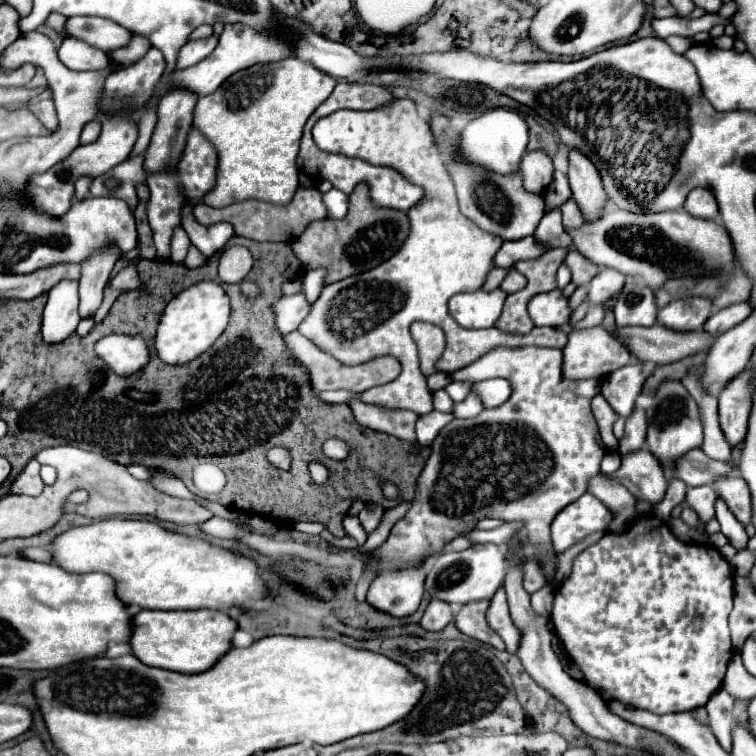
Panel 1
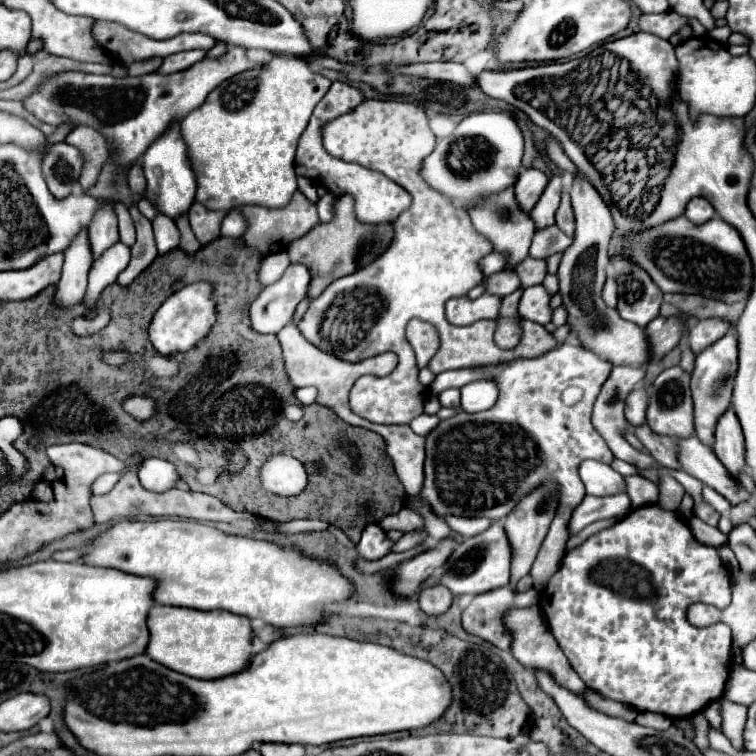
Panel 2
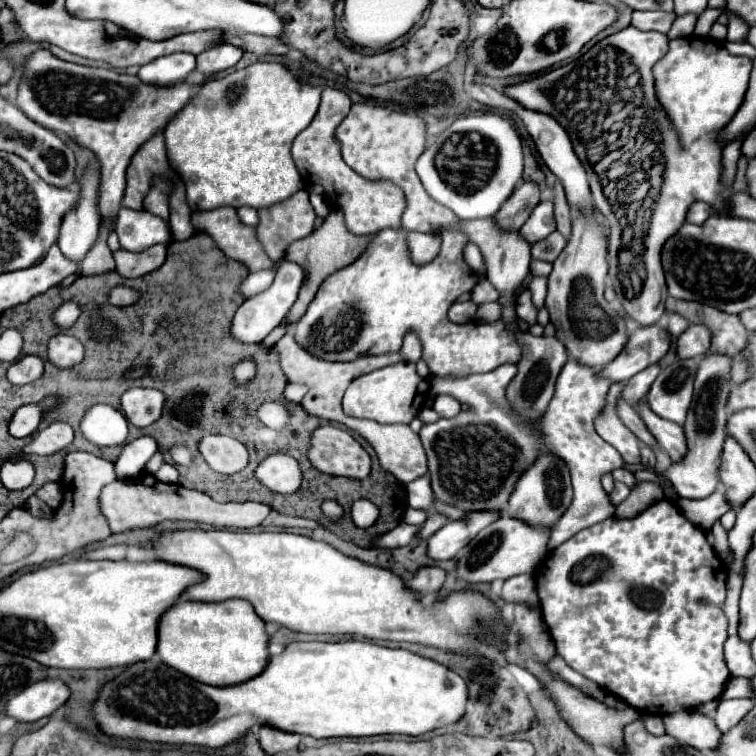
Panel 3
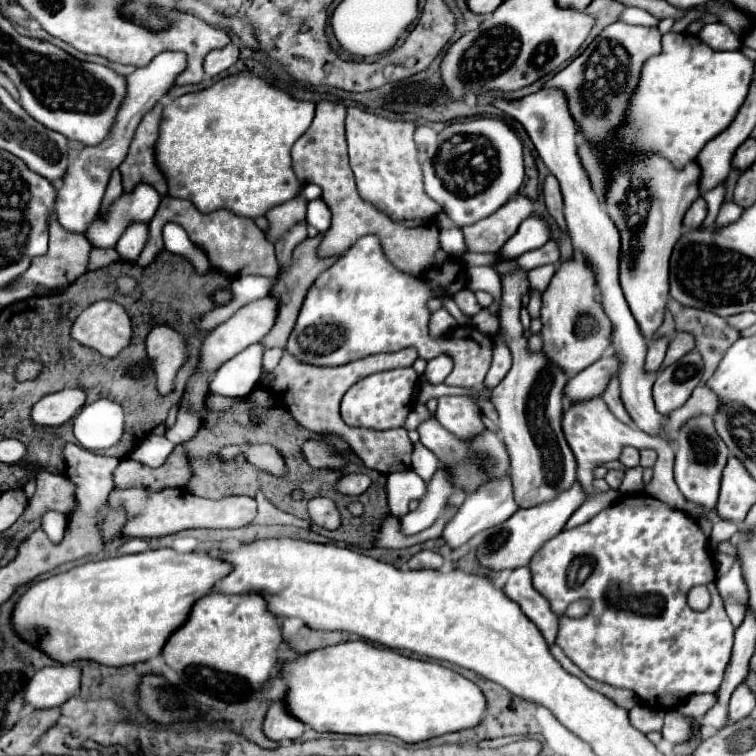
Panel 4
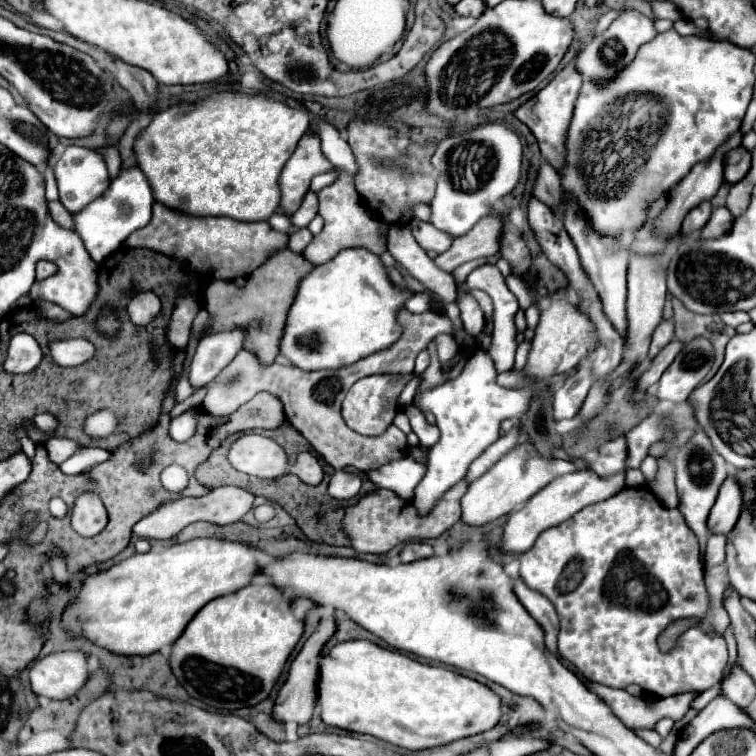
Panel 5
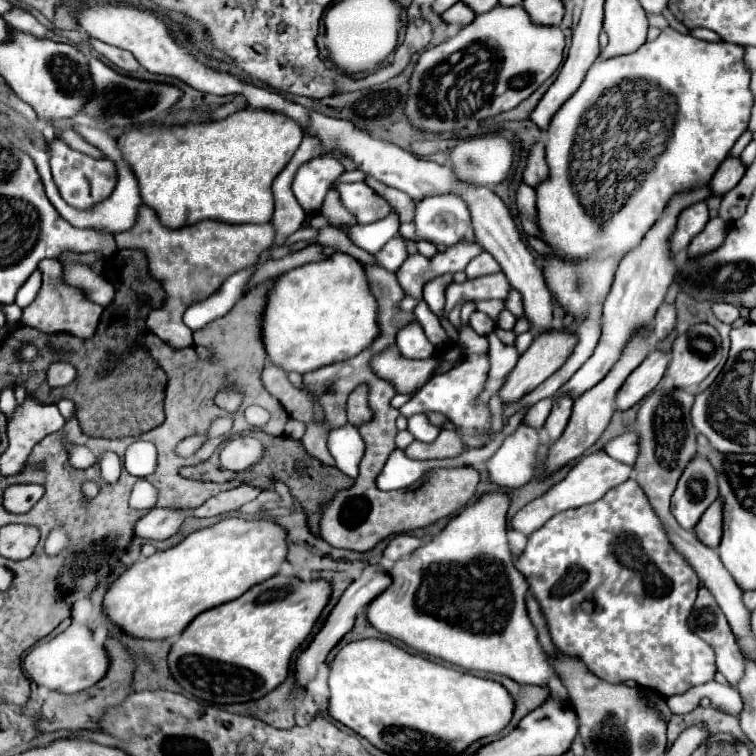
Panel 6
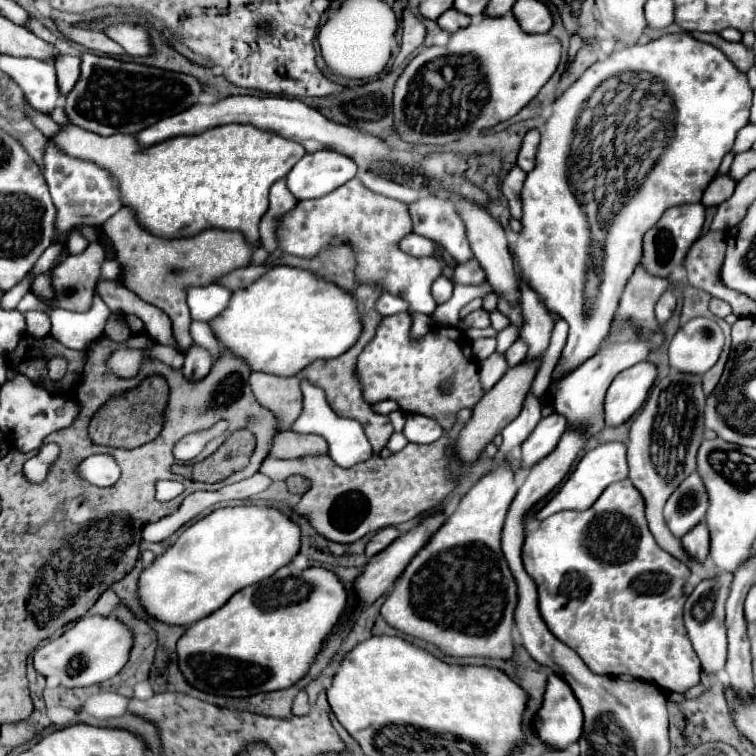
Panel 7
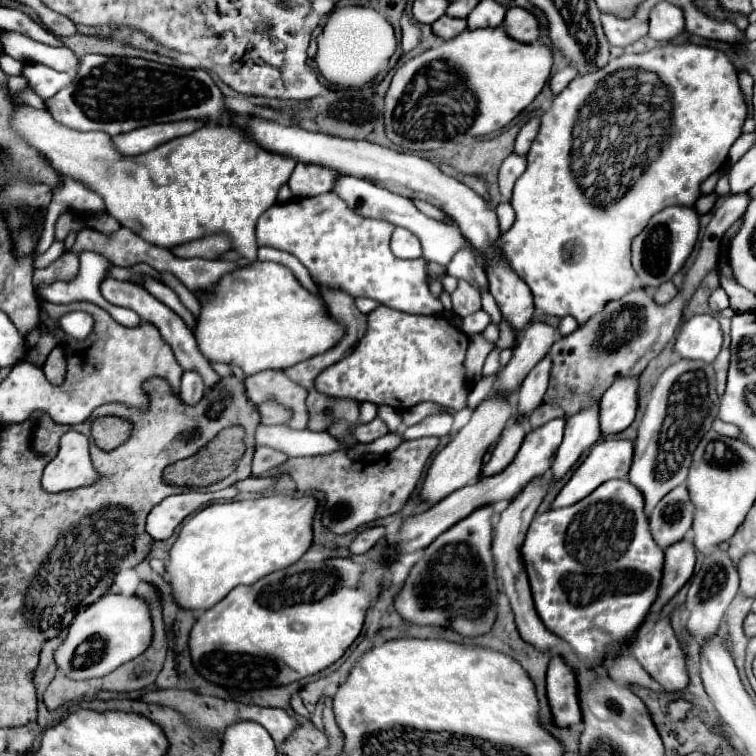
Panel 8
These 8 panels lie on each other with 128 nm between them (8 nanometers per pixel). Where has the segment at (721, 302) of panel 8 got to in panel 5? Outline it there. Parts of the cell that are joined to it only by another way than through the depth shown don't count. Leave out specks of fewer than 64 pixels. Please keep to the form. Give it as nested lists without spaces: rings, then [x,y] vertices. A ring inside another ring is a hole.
[[[726,312],[726,314],[722,314],[722,322],[732,326],[732,328],[736,328],[736,326],[748,322],[748,320],[750,320],[750,316],[746,312]]]

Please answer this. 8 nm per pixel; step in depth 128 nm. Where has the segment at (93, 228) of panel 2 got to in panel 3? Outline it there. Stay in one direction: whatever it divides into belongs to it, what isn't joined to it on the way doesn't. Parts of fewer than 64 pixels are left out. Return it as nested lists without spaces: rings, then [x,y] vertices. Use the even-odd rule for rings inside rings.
[[[38,50],[26,62],[16,106],[44,128],[64,132],[96,154],[100,160],[98,214],[100,224],[114,228],[126,188],[126,168],[132,156],[156,132],[164,130],[196,94],[198,84],[182,80],[174,86],[152,86],[138,76],[118,74],[106,68],[88,68],[58,60],[48,50]]]

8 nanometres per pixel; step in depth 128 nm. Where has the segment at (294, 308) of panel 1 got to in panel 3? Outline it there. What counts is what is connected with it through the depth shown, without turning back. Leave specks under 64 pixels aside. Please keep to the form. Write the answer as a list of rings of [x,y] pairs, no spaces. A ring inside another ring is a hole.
[[[282,260],[278,272],[276,272],[276,278],[274,278],[274,284],[260,292],[258,296],[252,296],[248,298],[236,312],[234,320],[232,320],[232,330],[234,330],[234,338],[236,340],[242,340],[246,344],[254,344],[254,342],[262,342],[276,326],[280,326],[286,318],[286,314],[290,312],[292,304],[296,302],[298,298],[298,292],[300,292],[300,286],[304,282],[304,270],[294,264],[294,262],[288,262],[288,260]]]

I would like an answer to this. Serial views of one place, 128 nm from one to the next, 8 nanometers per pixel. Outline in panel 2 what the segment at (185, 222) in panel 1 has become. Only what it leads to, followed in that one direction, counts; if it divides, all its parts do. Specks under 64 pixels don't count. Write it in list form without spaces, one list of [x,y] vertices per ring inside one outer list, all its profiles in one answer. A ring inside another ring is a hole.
[[[180,120],[170,124],[170,130],[164,132],[162,136],[158,136],[158,140],[154,140],[150,144],[150,148],[144,152],[140,162],[142,162],[144,176],[148,180],[146,198],[154,200],[154,204],[158,204],[160,212],[170,218],[180,218],[180,216],[188,214],[190,206],[194,204],[196,176],[194,176],[192,164],[188,160],[188,146],[180,134]],[[232,212],[232,214],[228,214],[226,218],[224,218],[224,222],[222,222],[222,232],[220,232],[220,236],[228,236],[228,238],[240,238],[242,234],[244,234],[244,230],[246,230],[246,222],[242,220],[242,216],[238,216],[238,212]]]

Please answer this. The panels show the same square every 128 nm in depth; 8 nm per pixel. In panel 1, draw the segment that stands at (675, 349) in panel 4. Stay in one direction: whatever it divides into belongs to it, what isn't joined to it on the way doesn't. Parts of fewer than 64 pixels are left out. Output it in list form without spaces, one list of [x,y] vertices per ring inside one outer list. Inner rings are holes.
[[[744,300],[744,302],[732,304],[732,306],[726,306],[726,308],[714,312],[708,318],[704,328],[710,330],[710,334],[722,334],[728,328],[732,328],[732,326],[740,324],[742,320],[746,320],[750,314],[752,314],[752,304],[750,304],[750,300]]]

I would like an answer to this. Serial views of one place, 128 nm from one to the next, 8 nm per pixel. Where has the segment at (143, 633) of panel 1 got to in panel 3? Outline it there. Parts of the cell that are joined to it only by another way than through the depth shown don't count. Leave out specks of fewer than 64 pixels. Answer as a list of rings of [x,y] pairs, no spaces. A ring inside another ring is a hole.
[[[178,600],[158,622],[156,654],[164,664],[202,680],[204,684],[226,686],[250,680],[268,662],[268,634],[262,618],[246,600],[226,600],[218,604]]]

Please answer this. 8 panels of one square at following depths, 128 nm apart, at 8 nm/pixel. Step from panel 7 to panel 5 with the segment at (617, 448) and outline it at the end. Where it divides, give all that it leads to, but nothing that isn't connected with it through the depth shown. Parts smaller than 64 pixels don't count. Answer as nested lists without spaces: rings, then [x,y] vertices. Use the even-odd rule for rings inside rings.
[[[591,468],[574,472],[574,474],[565,474],[556,480],[552,480],[546,488],[536,492],[518,512],[514,512],[506,520],[504,530],[502,530],[502,542],[500,542],[498,550],[502,554],[524,554],[524,552],[528,552],[534,546],[536,538],[544,530],[562,524],[564,520],[572,518],[574,514],[590,504],[602,502],[602,500],[618,494],[622,490],[622,482],[624,482],[624,474],[618,474],[612,478],[598,478],[598,475]]]

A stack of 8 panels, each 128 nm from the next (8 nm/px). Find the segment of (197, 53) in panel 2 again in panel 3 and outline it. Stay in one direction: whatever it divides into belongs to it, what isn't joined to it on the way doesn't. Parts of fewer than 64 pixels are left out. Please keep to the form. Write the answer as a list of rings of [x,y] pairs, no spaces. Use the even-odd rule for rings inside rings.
[[[178,52],[178,54],[162,56],[146,66],[142,66],[138,76],[144,82],[156,84],[156,86],[172,86],[172,84],[184,80],[194,68],[196,68],[196,56]]]

